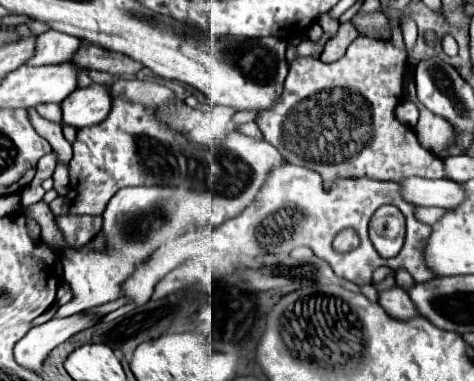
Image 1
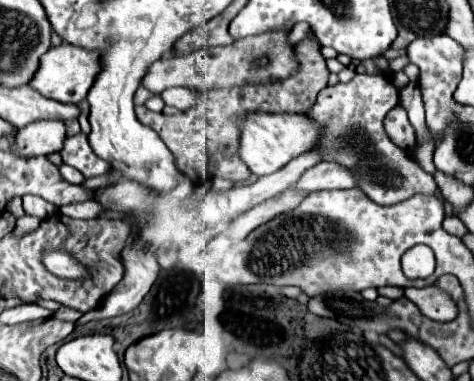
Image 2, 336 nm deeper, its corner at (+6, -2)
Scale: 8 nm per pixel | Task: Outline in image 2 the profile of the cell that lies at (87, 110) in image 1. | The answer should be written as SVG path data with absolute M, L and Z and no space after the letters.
M40 120L18 130L14 150L16 154L22 154L26 158L38 156L38 154L48 156L52 152L60 152L64 146L64 140L66 140L64 122Z

